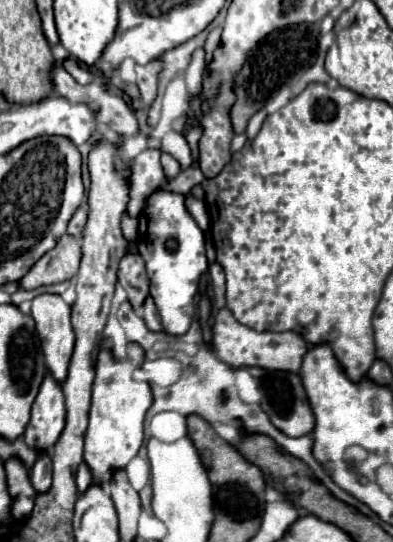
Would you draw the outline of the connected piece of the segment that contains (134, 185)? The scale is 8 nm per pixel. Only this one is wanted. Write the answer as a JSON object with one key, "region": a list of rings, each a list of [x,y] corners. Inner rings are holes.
{"region":[[[145,149],[131,163],[129,175],[129,203],[127,215],[137,219],[147,203],[147,197],[159,189],[159,179],[165,177],[165,171],[159,161],[157,149]]]}

